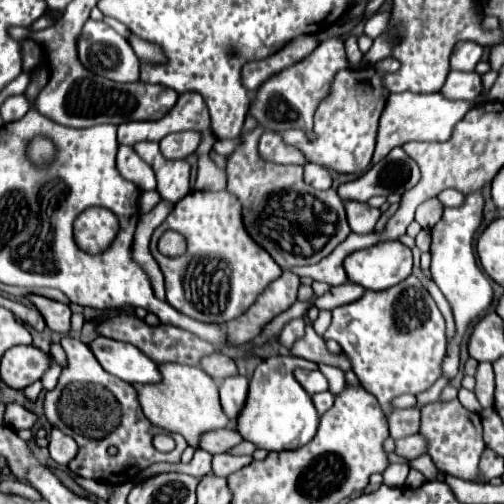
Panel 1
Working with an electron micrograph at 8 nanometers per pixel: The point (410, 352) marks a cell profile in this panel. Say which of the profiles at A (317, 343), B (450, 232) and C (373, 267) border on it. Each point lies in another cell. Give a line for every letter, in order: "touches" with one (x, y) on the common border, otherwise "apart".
A: touches (348, 359)
B: touches (443, 358)
C: touches (390, 287)

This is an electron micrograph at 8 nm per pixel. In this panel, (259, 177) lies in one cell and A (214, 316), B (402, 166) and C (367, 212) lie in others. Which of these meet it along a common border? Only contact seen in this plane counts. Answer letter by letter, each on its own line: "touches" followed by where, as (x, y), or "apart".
A: touches (250, 234)
B: touches (339, 196)
C: touches (346, 216)

